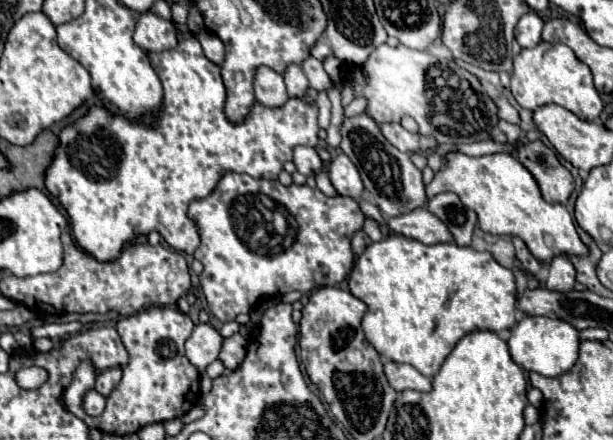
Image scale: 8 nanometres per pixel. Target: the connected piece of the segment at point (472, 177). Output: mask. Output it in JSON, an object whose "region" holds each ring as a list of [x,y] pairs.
{"region":[[[448,152],[444,156],[444,168],[426,186],[426,198],[430,200],[440,192],[458,194],[462,204],[476,212],[482,232],[522,238],[542,264],[550,264],[554,256],[588,256],[588,246],[580,240],[570,212],[562,204],[548,204],[534,176],[508,152],[480,158]]]}

